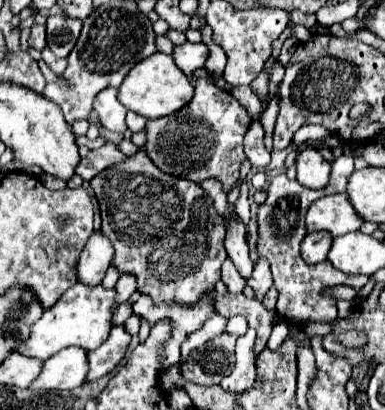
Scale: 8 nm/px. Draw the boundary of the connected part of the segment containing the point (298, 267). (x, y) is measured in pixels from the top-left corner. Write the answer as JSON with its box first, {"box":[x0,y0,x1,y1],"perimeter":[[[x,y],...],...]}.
{"box":[257,155,369,325],"perimeter":[[[339,155],[331,167],[329,185],[323,189],[309,189],[299,185],[297,181],[289,181],[287,175],[277,175],[269,183],[269,197],[259,207],[259,243],[257,251],[261,257],[265,257],[273,271],[273,281],[278,291],[277,315],[283,321],[303,325],[307,321],[319,321],[319,323],[333,323],[337,319],[337,301],[333,297],[323,295],[325,287],[337,287],[337,285],[349,285],[357,293],[361,287],[369,281],[367,275],[343,275],[343,271],[335,271],[331,263],[319,263],[319,265],[307,265],[303,263],[299,255],[299,243],[303,241],[307,229],[305,229],[305,215],[313,201],[325,195],[343,193],[347,179],[353,171],[353,157]]]}

